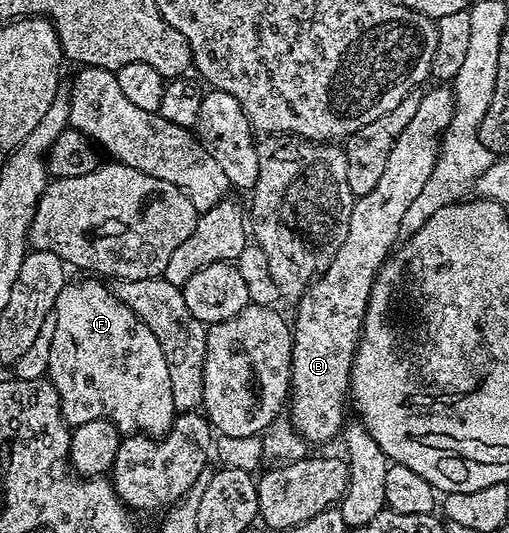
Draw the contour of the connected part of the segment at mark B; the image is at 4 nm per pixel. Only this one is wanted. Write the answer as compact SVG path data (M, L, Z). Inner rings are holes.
M436 87L421 96L414 119L396 137L382 171L382 179L370 195L355 198L350 227L338 255L311 287L295 302L296 321L292 325L292 383L290 420L296 432L309 443L332 441L341 436L346 424L344 404L350 401L352 360L376 275L401 240L400 224L406 207L426 187L430 171L440 154L440 139L456 110L456 100L448 87Z

